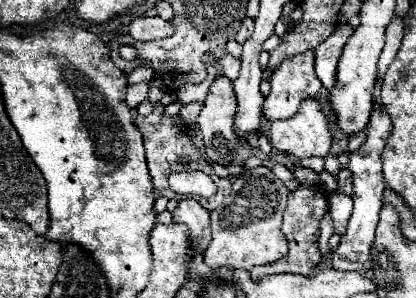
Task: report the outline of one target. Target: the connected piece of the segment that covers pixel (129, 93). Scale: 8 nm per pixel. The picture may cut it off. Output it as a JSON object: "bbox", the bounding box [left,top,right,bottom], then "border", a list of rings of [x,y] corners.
{"bbox":[126,82,148,110],"border":[[[146,82],[128,86],[128,90],[126,90],[126,106],[128,106],[130,110],[136,108],[142,100],[146,100],[146,92],[148,92],[148,84],[146,84]]]}

